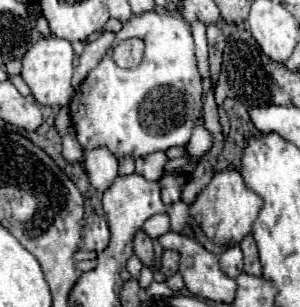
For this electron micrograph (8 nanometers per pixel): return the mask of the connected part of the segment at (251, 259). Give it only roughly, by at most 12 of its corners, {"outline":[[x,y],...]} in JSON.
{"outline":[[251,234],[239,244],[245,272],[261,276],[259,252]]}

